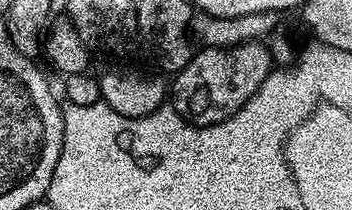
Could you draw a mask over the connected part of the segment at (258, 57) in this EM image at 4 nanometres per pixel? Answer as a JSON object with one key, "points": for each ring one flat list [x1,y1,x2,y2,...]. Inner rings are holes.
{"points":[[265,42,241,43,235,47,202,47,191,54,189,65,173,76,172,106,182,118,199,127,223,123,260,90,271,70,270,50]]}

